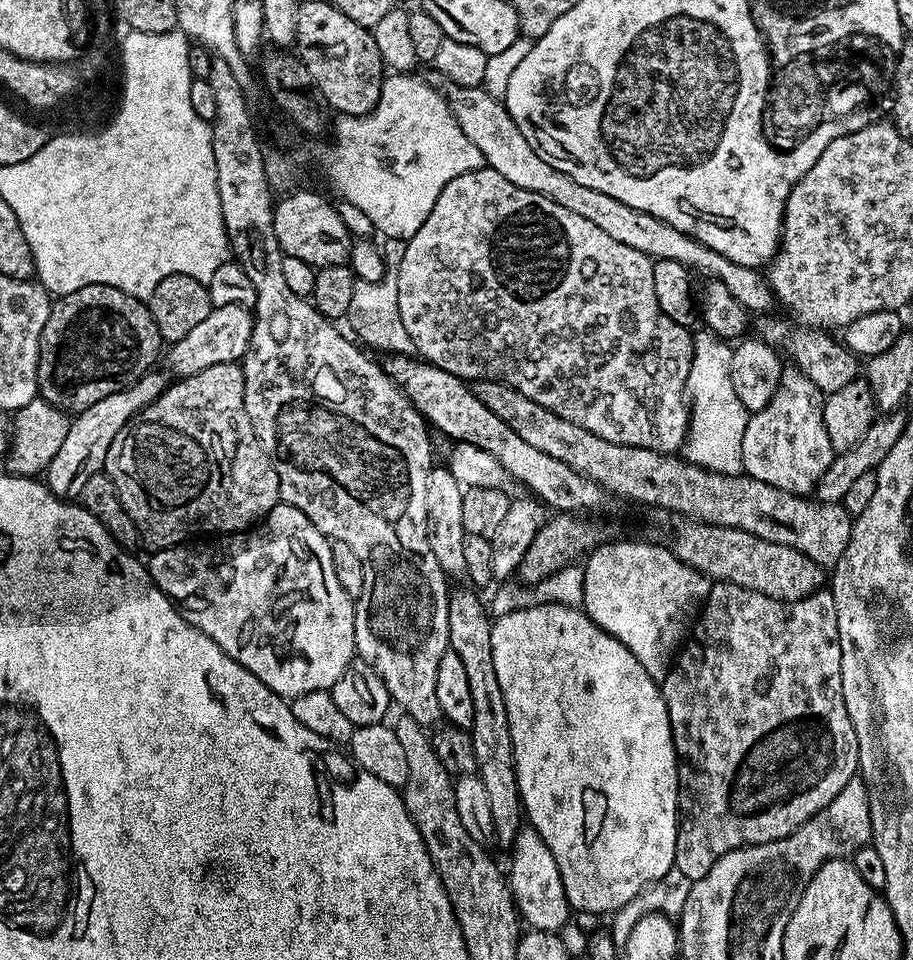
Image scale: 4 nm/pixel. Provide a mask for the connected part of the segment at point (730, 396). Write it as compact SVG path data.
M711 330L703 331L697 331L692 338L692 365L686 389L686 396L690 401L690 419L682 455L690 463L711 472L738 476L744 472L742 434L746 434L750 413L746 406L742 406L738 394L734 394L734 382L730 382L733 345L720 339Z

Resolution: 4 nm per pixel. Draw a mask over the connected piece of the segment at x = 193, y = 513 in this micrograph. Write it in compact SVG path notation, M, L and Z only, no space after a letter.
M239 363L219 364L198 370L193 376L179 377L169 383L150 406L146 406L114 438L106 454L104 471L114 482L126 514L134 518L141 541L153 549L183 544L195 532L235 534L245 531L281 503L278 474L268 451L258 442L250 414L246 414L244 370Z

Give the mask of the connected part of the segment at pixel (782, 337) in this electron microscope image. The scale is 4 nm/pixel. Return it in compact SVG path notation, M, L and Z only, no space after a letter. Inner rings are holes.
M760 314L754 320L755 335L781 354L788 351L792 355L791 363L799 372L806 374L806 378L810 378L810 382L814 382L820 392L827 394L842 390L842 386L854 382L861 375L861 361L839 339L834 340L830 337L833 335L824 330L807 326L795 327L788 328L787 322L779 320L776 314Z

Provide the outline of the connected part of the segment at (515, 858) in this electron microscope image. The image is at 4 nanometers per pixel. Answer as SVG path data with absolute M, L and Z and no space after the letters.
M524 826L511 842L510 851L512 851L510 887L512 897L516 900L516 910L520 913L523 923L529 929L538 932L559 933L562 927L569 923L570 905L566 898L560 867L554 854L550 854L550 846L542 842L538 830Z

